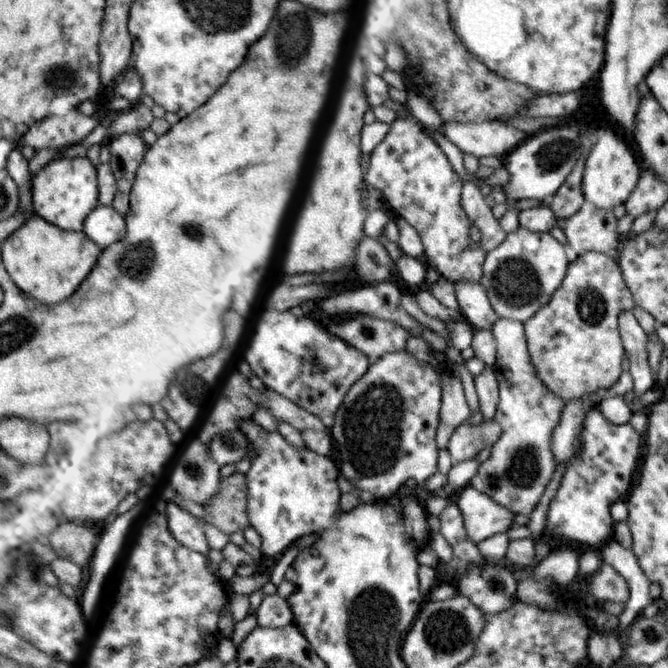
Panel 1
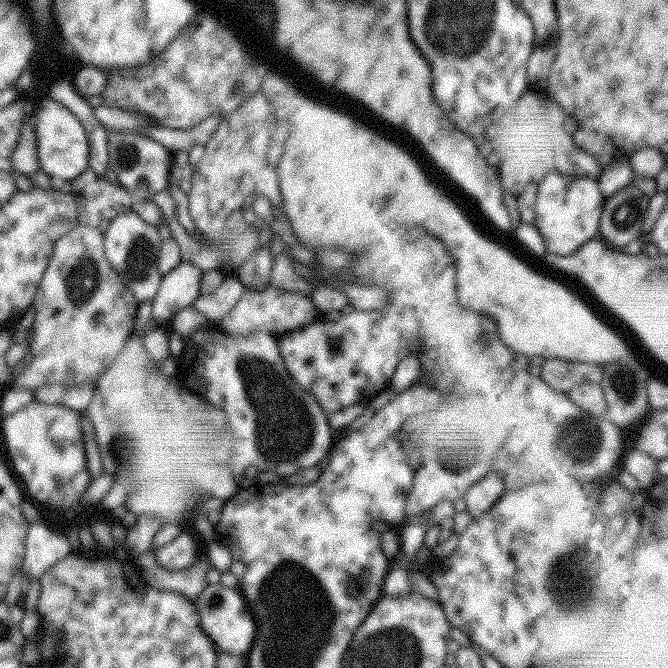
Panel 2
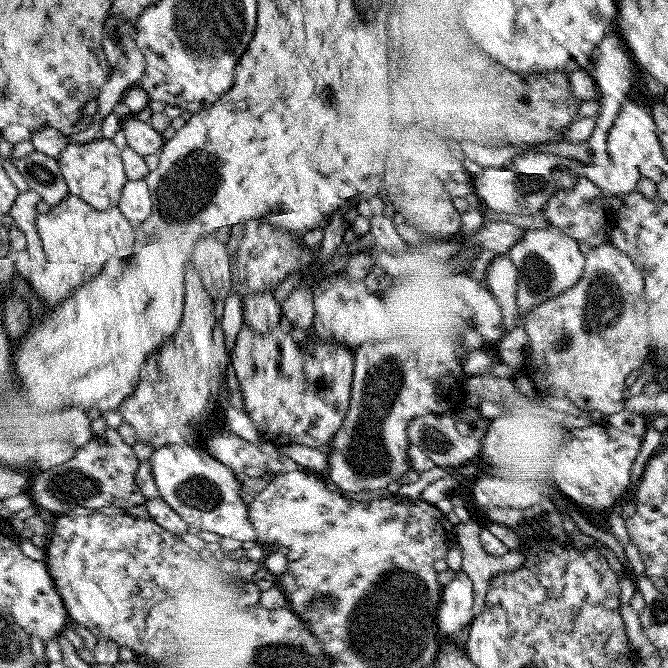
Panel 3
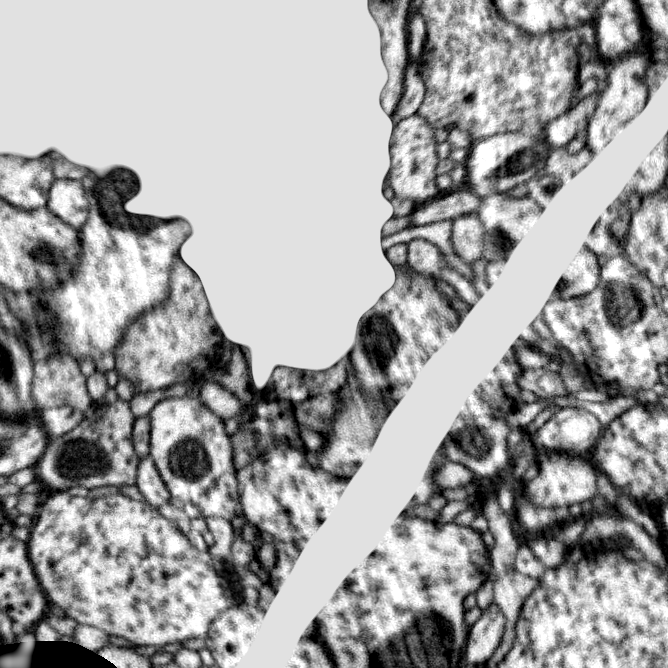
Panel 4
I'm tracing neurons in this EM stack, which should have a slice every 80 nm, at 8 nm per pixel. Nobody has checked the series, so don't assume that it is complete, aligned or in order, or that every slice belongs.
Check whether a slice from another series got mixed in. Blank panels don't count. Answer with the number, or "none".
none

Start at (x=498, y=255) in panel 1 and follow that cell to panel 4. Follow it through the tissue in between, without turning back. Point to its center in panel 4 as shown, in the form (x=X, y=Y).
(x=516, y=229)

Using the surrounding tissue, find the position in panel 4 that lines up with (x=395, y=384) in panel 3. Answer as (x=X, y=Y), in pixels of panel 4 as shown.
(x=389, y=349)

